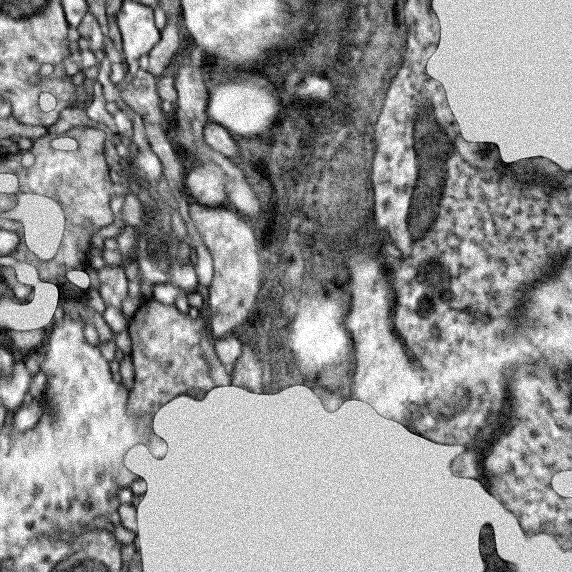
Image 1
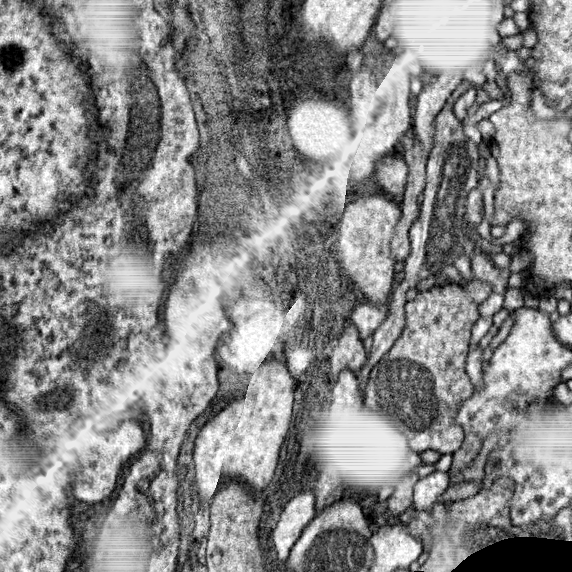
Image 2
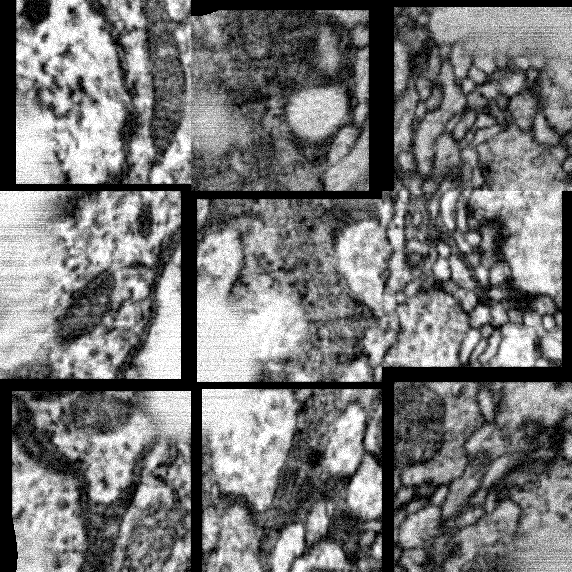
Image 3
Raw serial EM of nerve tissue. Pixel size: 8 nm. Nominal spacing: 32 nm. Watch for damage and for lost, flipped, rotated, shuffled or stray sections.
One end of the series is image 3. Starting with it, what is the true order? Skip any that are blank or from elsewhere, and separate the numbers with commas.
3, 2, 1

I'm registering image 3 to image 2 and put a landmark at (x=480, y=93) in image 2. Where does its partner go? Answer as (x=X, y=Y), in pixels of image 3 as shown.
(x=481, y=117)

